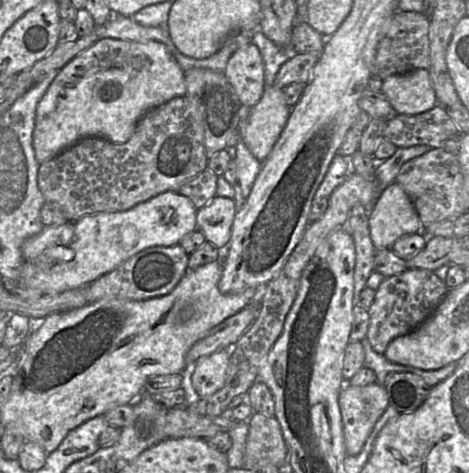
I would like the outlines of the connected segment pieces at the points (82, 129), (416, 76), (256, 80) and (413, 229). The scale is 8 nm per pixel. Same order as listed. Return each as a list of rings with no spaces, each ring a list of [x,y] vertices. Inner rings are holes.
[[[113,38],[100,39],[86,50],[76,55],[58,72],[53,82],[46,90],[44,96],[37,104],[35,127],[33,131],[33,148],[36,160],[39,162],[39,164],[42,164],[45,161],[48,161],[53,157],[57,156],[59,153],[70,148],[71,146],[79,142],[81,139],[86,137],[101,138],[108,140],[109,142],[112,142],[114,144],[123,144],[127,142],[131,138],[138,121],[147,112],[169,102],[172,99],[179,97],[186,97],[187,87],[184,75],[185,72],[177,63],[172,53],[161,42],[157,41],[135,42]]]
[[[416,69],[383,80],[381,92],[396,114],[417,115],[437,105],[437,98],[428,69]]]
[[[253,43],[239,47],[229,58],[224,70],[242,106],[253,108],[265,91],[264,62]]]
[[[397,183],[381,192],[368,218],[368,224],[376,250],[391,248],[404,235],[423,233],[417,211]]]

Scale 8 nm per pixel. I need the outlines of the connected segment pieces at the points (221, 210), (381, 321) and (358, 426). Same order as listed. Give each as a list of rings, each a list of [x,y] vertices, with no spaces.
[[[216,196],[197,210],[196,230],[203,234],[206,242],[224,251],[231,238],[231,227],[236,212],[232,199]]]
[[[407,269],[386,278],[376,289],[374,301],[368,310],[369,328],[366,337],[372,349],[384,355],[393,339],[410,333],[430,316],[448,290],[446,283],[427,269]]]
[[[345,383],[339,395],[339,408],[347,455],[361,452],[376,422],[389,405],[384,385],[352,386]]]

